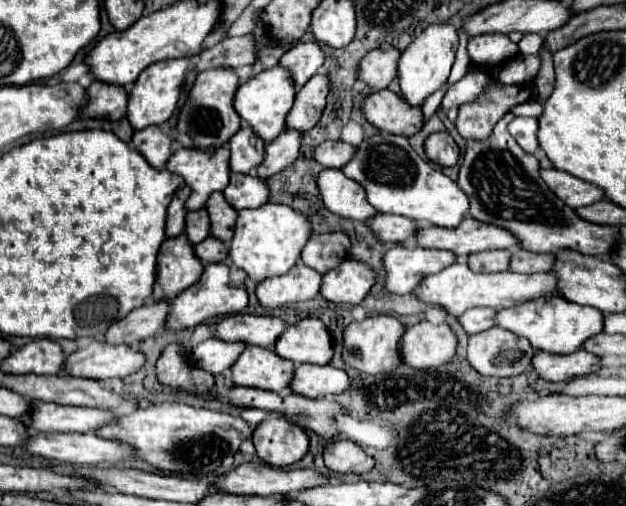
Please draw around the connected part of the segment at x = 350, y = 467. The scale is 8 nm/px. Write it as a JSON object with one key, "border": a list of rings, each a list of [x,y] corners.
{"border":[[[334,441],[324,451],[324,465],[334,473],[364,475],[374,467],[374,459],[352,441]]]}

